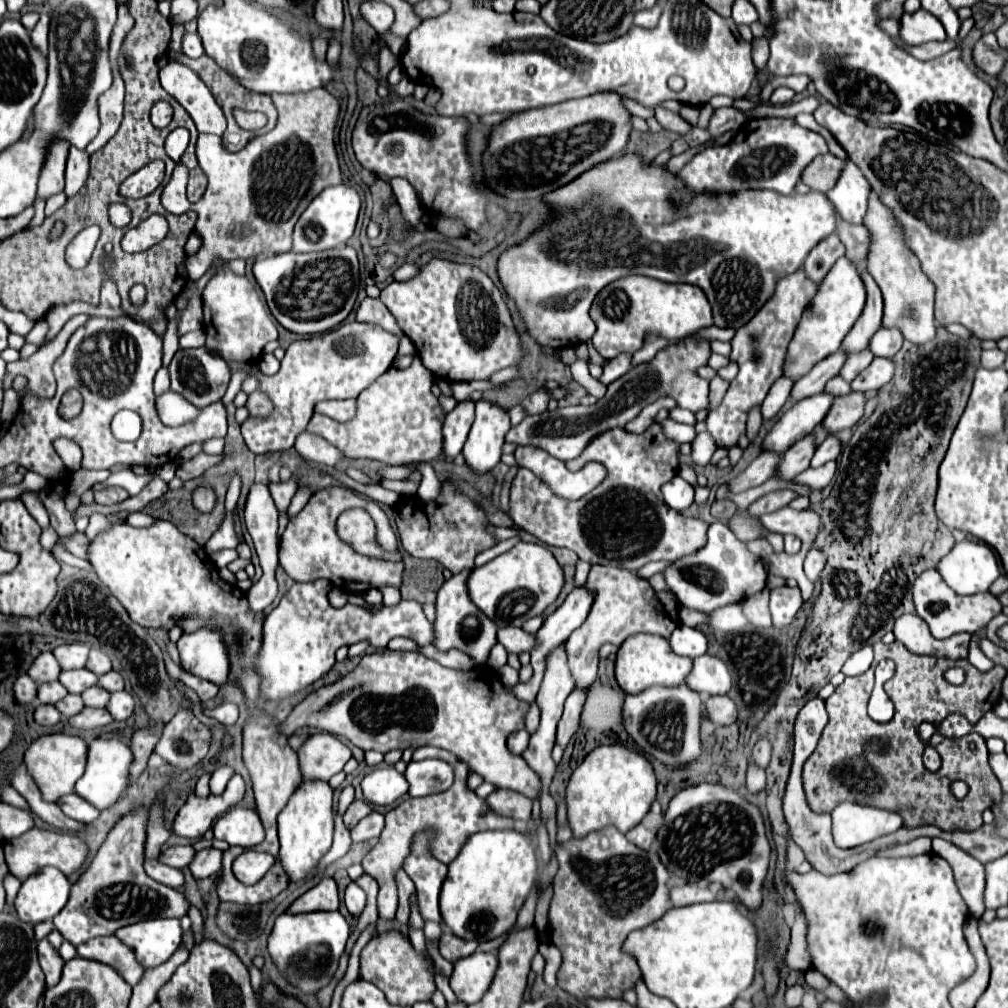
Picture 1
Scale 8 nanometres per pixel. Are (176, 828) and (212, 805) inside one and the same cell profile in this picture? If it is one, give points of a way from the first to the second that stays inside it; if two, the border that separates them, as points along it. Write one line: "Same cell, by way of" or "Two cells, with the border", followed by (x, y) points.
Same cell, by way of (194, 816)

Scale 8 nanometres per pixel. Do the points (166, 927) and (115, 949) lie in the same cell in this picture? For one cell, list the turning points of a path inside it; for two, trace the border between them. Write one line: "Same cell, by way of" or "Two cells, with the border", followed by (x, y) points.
Two cells, with the border (115, 935), (125, 946), (129, 946), (133, 950), (137, 960), (147, 970)

